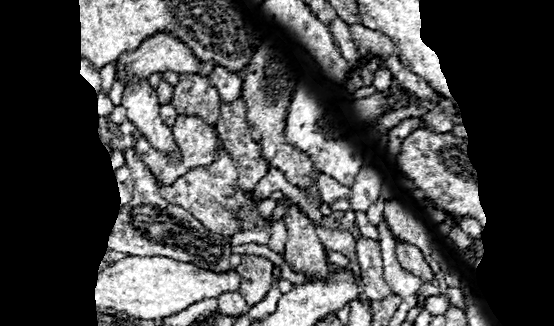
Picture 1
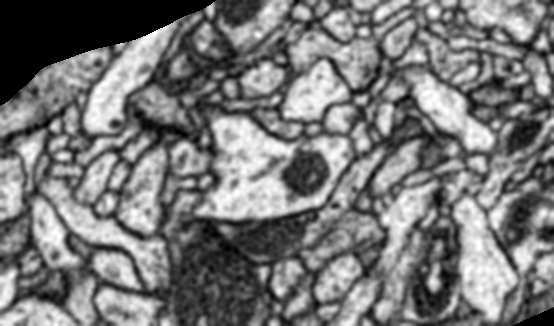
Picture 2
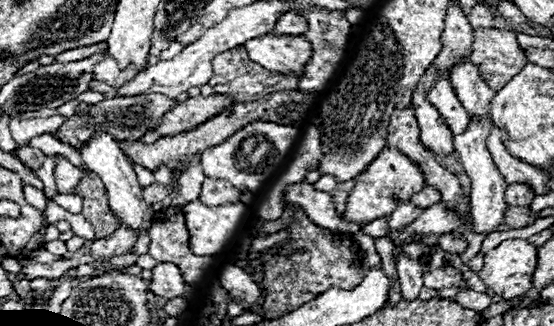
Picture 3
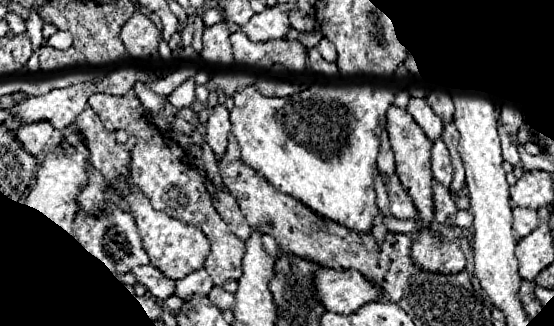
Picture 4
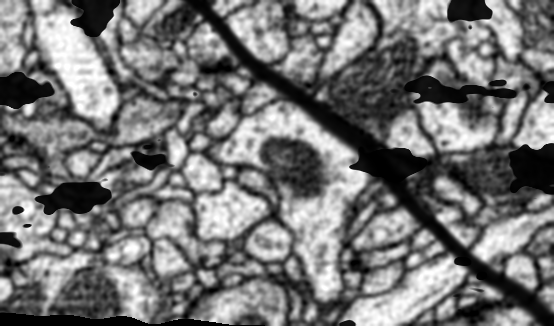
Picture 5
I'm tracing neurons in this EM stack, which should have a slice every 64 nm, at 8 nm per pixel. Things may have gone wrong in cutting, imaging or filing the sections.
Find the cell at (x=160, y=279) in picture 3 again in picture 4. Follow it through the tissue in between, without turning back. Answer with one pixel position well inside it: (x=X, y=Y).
(x=273, y=23)

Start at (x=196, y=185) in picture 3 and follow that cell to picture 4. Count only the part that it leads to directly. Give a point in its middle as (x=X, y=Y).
(x=218, y=122)

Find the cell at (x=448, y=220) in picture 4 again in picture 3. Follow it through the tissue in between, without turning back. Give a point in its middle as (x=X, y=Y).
(x=429, y=196)

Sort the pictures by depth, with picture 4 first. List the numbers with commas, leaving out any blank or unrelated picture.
4, 5, 1, 2, 3

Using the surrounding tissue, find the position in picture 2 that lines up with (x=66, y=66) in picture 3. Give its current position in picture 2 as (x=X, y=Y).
(x=514, y=166)

